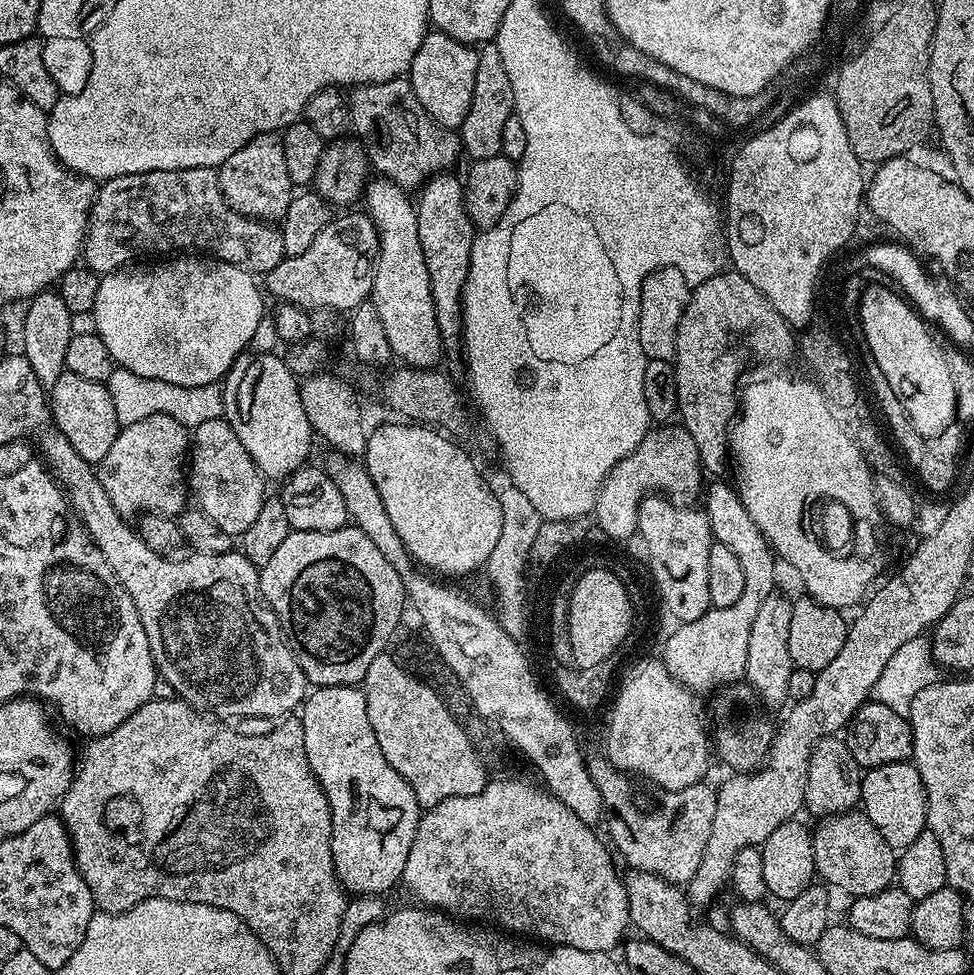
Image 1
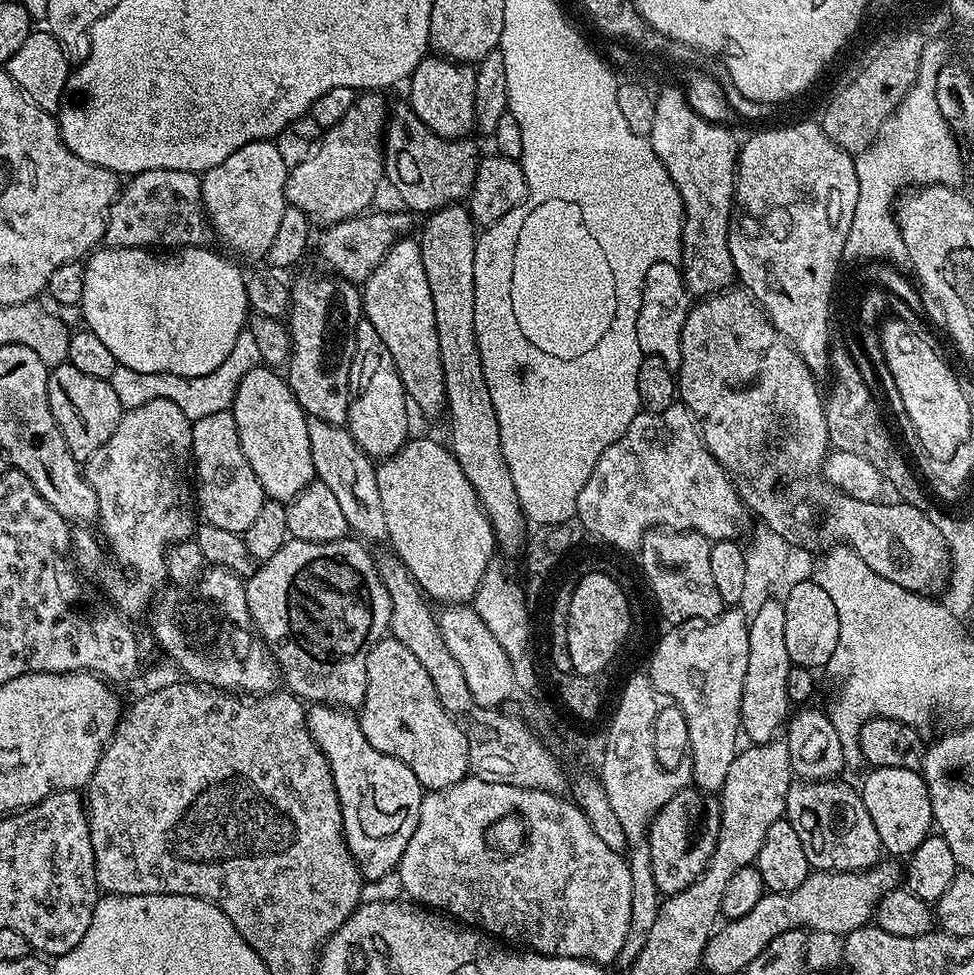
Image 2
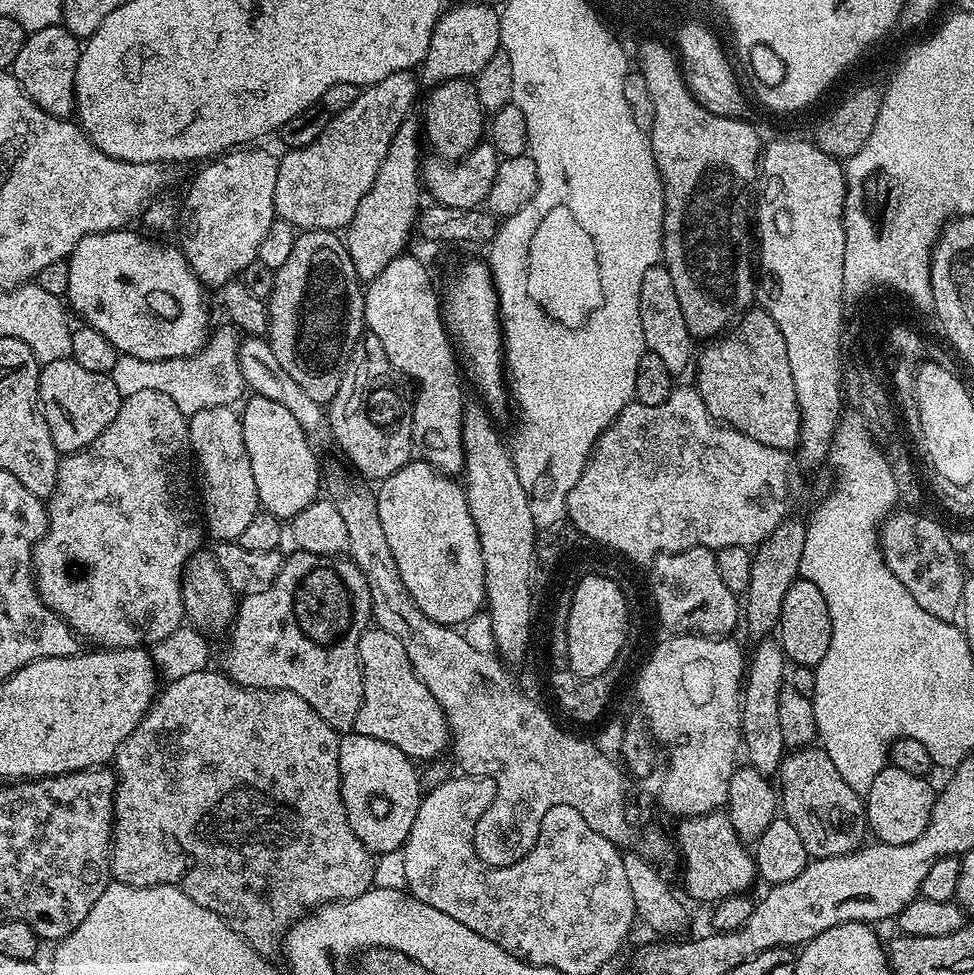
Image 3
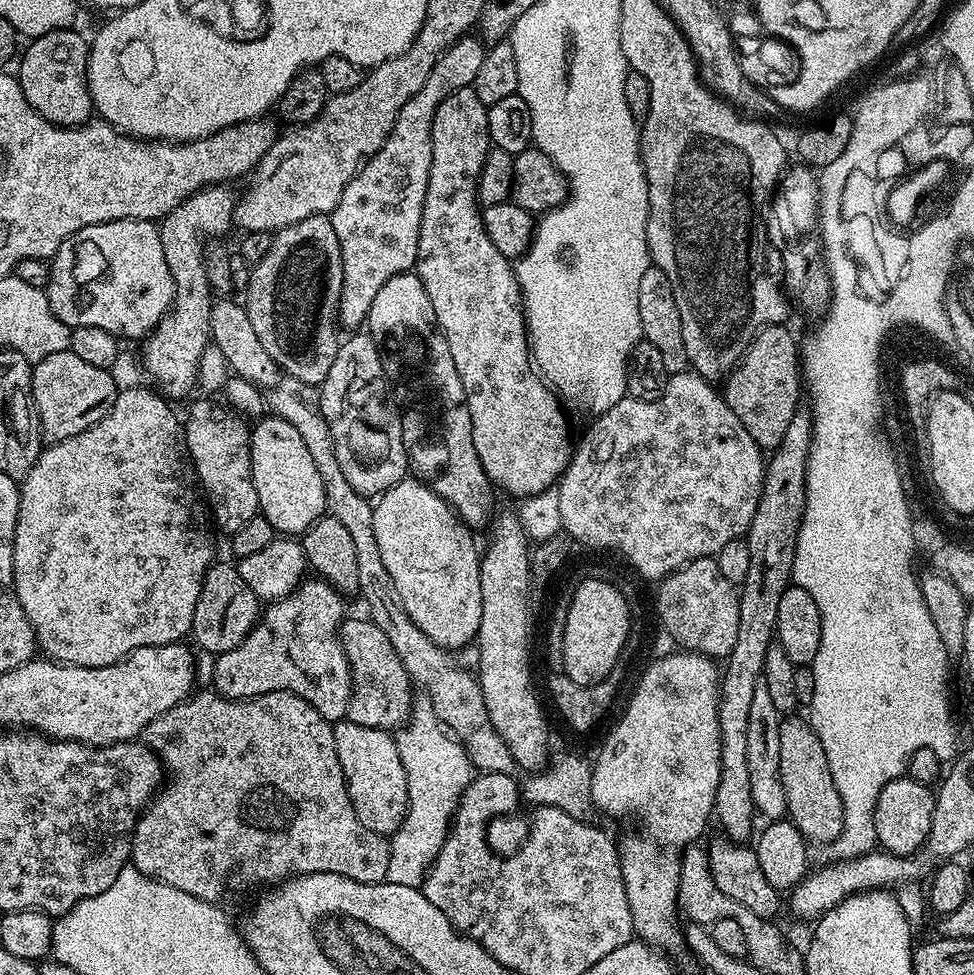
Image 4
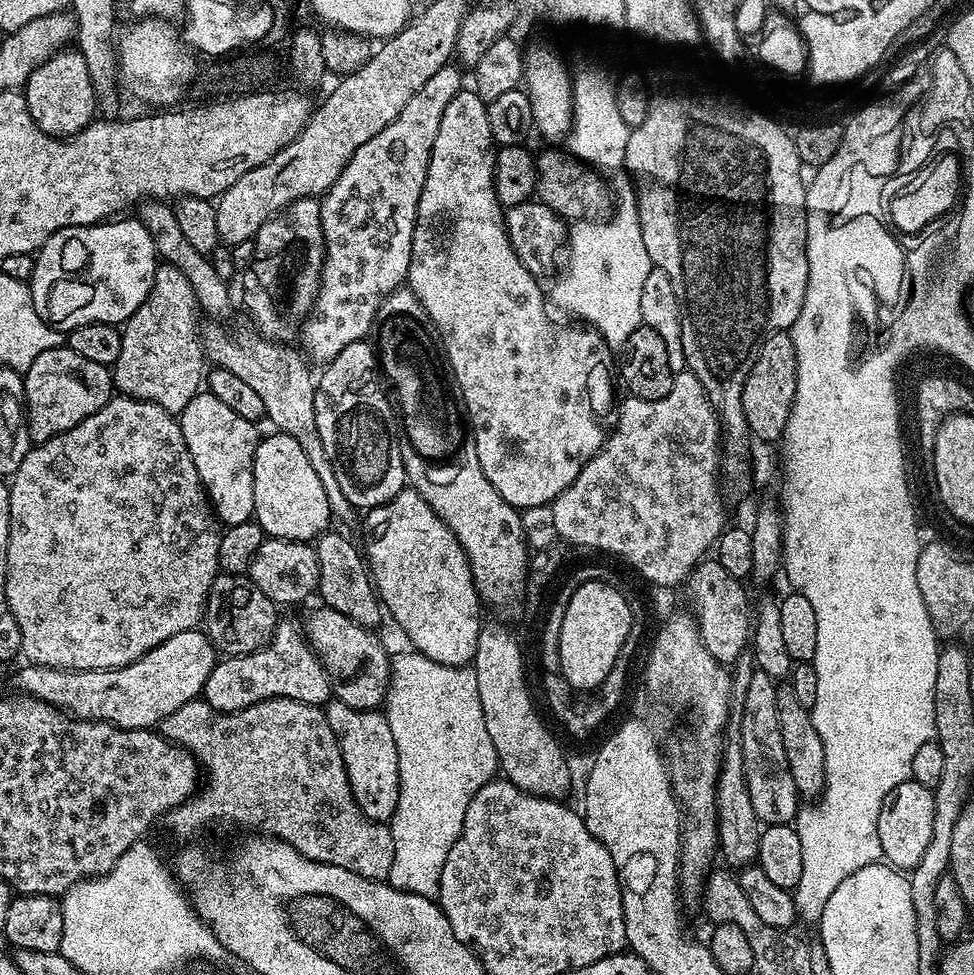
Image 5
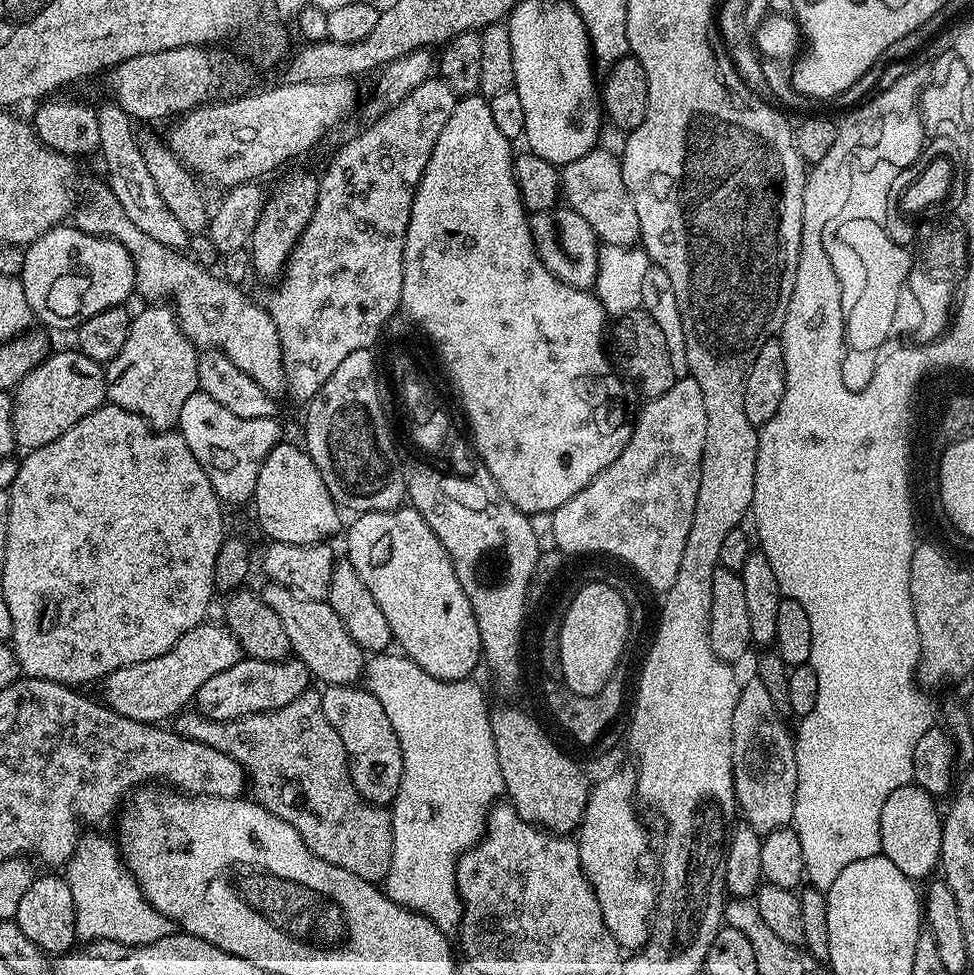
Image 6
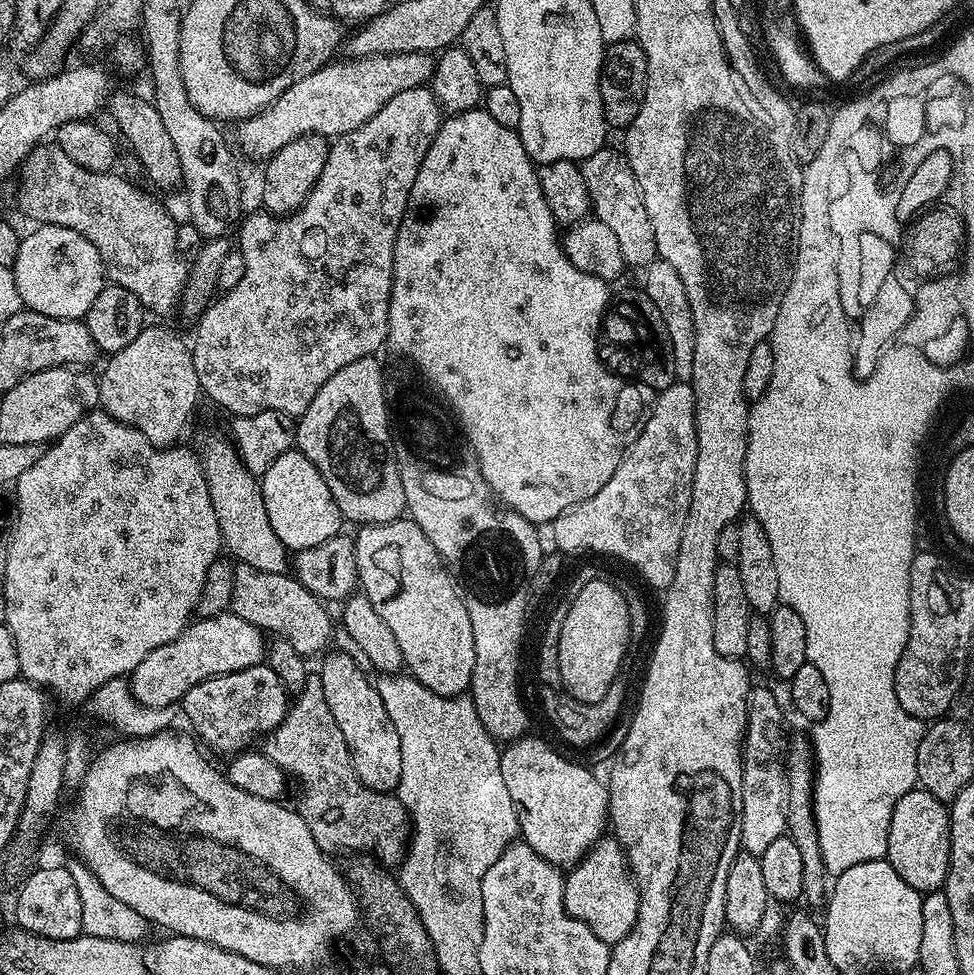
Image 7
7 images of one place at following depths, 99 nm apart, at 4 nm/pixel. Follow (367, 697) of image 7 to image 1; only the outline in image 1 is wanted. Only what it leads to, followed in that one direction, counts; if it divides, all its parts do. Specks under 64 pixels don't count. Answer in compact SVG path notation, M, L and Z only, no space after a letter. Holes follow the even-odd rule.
M313 687L302 705L298 719L306 742L310 770L314 770L330 802L332 857L336 876L343 884L345 893L358 896L388 894L396 883L399 885L404 879L406 858L410 858L410 846L418 830L422 809L414 790L410 790L402 774L398 774L398 770L386 762L386 754L382 754L382 746L378 746L378 738L374 738L374 726L370 726L363 687Z

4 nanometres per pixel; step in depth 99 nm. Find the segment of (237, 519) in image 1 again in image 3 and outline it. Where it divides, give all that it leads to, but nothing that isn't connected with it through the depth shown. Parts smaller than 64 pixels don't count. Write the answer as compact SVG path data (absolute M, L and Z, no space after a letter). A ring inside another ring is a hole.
M213 406L206 410L200 410L194 415L188 417L188 437L192 443L192 455L195 463L198 465L198 480L204 483L204 496L202 492L202 520L206 525L206 532L209 537L213 536L216 542L221 541L239 541L242 530L254 518L254 514L261 511L260 499L258 498L258 486L254 486L254 470L250 470L250 454L246 454L246 438L242 438L242 422L240 421L241 413L235 407Z

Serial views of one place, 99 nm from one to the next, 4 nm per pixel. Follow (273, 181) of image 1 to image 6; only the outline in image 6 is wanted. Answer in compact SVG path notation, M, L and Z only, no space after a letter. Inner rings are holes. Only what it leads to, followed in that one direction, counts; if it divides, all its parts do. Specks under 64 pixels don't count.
M156 302L145 312L136 312L132 318L130 334L126 334L126 342L122 350L106 365L104 373L104 391L109 404L117 404L122 410L130 410L138 414L152 428L157 430L172 430L179 425L182 405L190 394L198 391L198 349L182 334L180 323L176 321L176 313L171 307Z

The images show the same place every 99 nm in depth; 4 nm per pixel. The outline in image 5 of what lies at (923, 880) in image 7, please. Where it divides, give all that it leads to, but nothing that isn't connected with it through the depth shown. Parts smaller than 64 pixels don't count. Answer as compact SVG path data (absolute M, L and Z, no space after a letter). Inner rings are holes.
M911 779L894 786L880 807L878 814L878 842L882 842L882 857L897 870L918 866L930 838L934 834L934 791Z

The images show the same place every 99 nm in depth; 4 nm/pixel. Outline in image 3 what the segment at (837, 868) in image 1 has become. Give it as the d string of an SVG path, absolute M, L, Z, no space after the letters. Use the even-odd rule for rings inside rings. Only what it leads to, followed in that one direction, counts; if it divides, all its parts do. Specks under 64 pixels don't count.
M823 747L797 748L785 755L778 773L778 800L782 805L783 819L798 830L809 857L821 860L845 856L865 843L865 801L861 793L846 786L842 774L838 774Z

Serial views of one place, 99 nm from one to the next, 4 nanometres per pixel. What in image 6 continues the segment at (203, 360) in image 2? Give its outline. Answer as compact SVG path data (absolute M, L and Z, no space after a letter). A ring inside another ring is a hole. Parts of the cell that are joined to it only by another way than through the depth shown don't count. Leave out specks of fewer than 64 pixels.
M57 226L24 248L24 269L20 271L18 279L26 290L26 302L32 308L32 315L39 323L41 320L42 323L49 324L44 325L49 329L75 330L86 318L94 318L94 314L102 310L123 305L124 299L133 295L136 267L132 256L117 240L91 236L75 226Z

